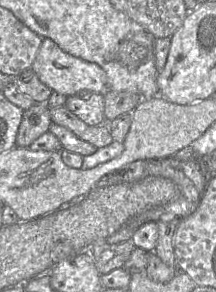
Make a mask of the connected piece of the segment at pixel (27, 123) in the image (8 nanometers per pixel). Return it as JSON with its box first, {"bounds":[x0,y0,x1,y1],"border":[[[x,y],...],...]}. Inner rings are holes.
{"bounds":[16,103,52,147],"border":[[[35,103],[24,110],[16,136],[16,146],[29,147],[38,137],[49,131],[52,124],[46,103]]]}

